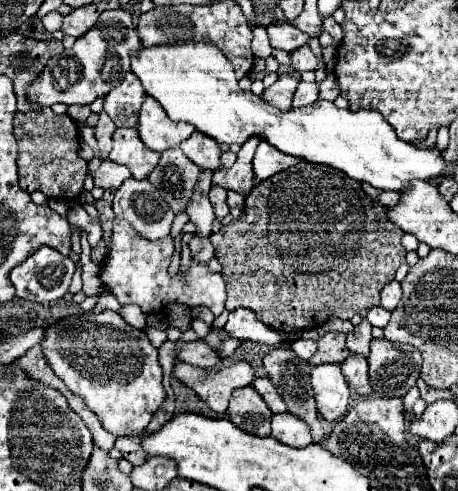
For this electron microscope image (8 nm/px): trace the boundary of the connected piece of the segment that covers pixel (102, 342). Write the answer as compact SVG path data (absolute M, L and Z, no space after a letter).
M111 310L103 314L85 312L71 316L69 322L65 320L47 328L41 344L53 372L67 384L67 388L71 388L71 392L87 402L87 406L103 422L105 430L113 436L143 432L155 410L159 410L167 398L157 348L149 342L143 330L131 328Z

